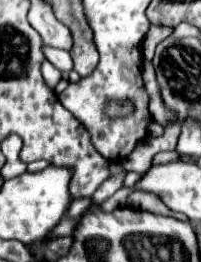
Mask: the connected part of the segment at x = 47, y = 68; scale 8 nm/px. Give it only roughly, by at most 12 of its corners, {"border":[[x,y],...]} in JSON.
{"border":[[44,61],[42,75],[46,83],[54,89],[62,79],[60,73],[50,61]]}

